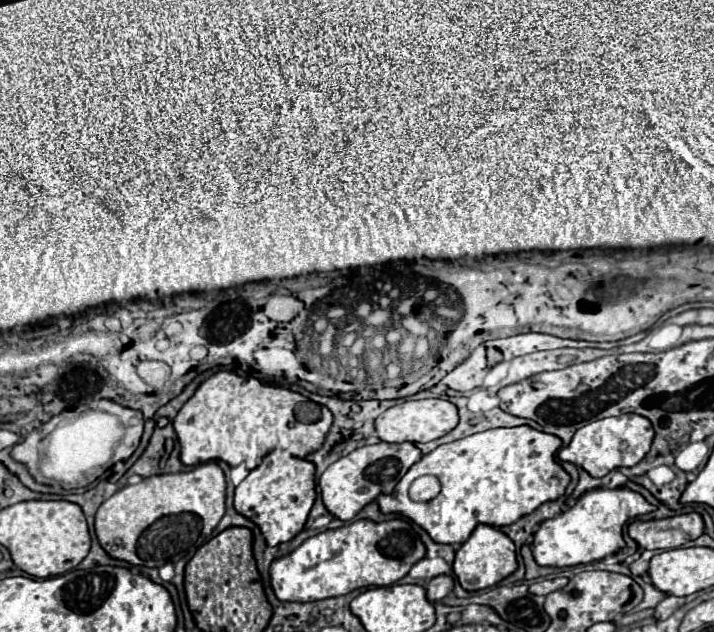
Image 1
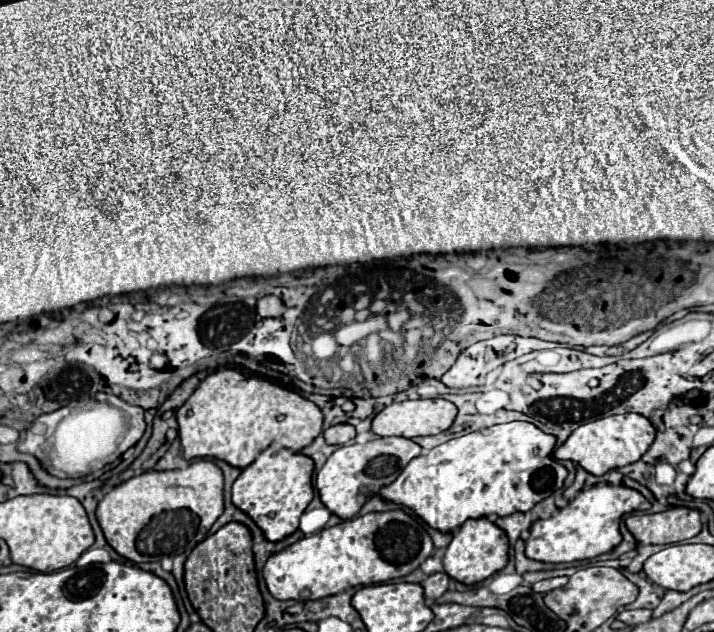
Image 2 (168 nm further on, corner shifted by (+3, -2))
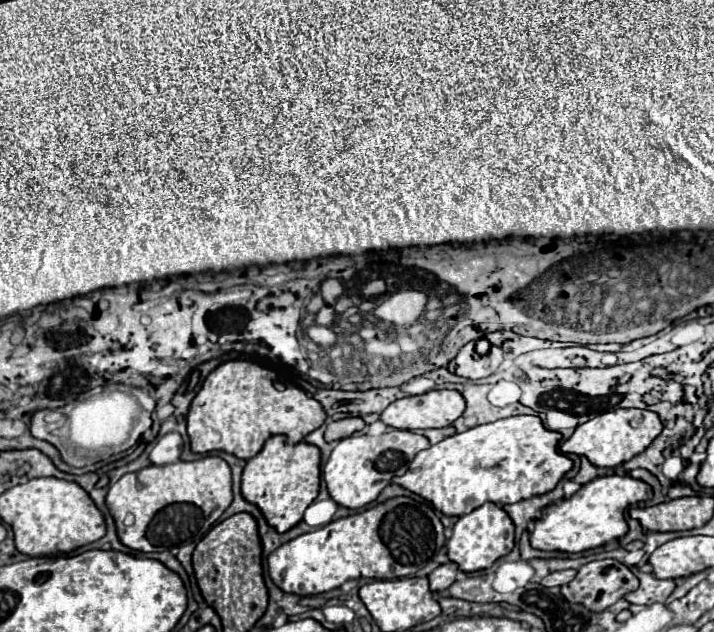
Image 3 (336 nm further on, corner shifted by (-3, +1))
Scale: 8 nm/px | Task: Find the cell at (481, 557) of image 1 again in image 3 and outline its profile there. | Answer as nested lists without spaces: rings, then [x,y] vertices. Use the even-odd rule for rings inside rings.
[[[483,503],[467,515],[461,515],[453,525],[453,533],[447,541],[447,555],[451,561],[459,565],[465,573],[475,573],[491,567],[499,557],[505,557],[515,545],[515,525],[511,525],[511,517],[503,513],[503,507],[497,503]]]

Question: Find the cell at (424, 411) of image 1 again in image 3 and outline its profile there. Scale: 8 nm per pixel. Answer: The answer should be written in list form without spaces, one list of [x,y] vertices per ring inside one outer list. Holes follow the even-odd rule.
[[[433,389],[423,395],[403,397],[391,403],[383,413],[381,421],[395,429],[429,429],[447,427],[465,411],[465,399],[459,391]]]

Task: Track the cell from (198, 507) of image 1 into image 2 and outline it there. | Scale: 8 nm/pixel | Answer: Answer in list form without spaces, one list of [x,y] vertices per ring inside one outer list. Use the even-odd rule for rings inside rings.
[[[211,460],[191,462],[187,468],[179,470],[149,470],[139,476],[129,478],[127,482],[115,486],[97,506],[95,516],[105,534],[109,546],[133,564],[159,562],[163,556],[189,554],[201,540],[207,538],[209,528],[223,512],[223,472]]]

